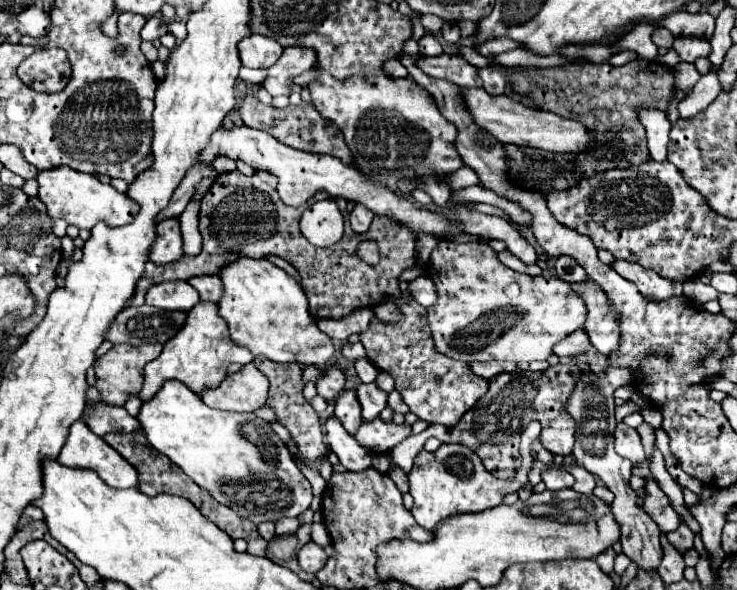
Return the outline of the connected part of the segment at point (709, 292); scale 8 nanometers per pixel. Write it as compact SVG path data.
M698 277L683 283L683 295L696 303L705 304L708 301L717 300L718 294L716 289L711 285L705 285Z

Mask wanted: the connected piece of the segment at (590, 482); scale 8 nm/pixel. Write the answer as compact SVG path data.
M568 467L568 471L574 475L574 479L576 479L576 483L572 485L572 489L574 491L580 491L580 493L584 493L584 495L590 495L592 493L592 489L596 487L596 479L594 479L594 475L590 475L586 469L582 469L582 467Z

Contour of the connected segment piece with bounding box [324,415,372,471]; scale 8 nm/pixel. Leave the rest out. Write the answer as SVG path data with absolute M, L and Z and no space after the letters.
M332 415L324 423L326 429L326 443L330 449L338 455L340 463L348 471L364 471L372 465L372 453L366 451L344 427L342 423Z

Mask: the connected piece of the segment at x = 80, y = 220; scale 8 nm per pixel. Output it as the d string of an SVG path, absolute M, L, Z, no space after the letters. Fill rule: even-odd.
M56 167L56 171L40 171L38 175L38 183L40 183L40 201L46 205L46 213L52 219L64 219L68 221L68 225L76 225L78 229L92 229L98 221L108 223L108 227L116 227L116 225L124 225L132 221L132 199L126 193L118 193L112 185L104 185L98 181L98 177L74 171L70 167Z

